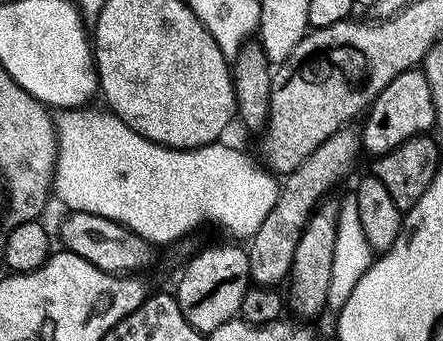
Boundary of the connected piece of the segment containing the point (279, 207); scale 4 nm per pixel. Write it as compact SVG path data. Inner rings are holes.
M348 126L337 130L337 134L321 142L321 146L317 146L317 150L313 150L313 154L309 154L305 162L301 162L297 171L286 173L275 206L267 214L265 222L261 222L258 228L254 229L249 240L251 248L249 247L247 252L247 261L254 283L279 286L282 285L282 281L284 283L288 279L293 254L296 253L297 243L300 242L311 213L330 193L327 191L350 174L355 159L361 156L361 136L356 129L355 132L353 129L354 127Z

